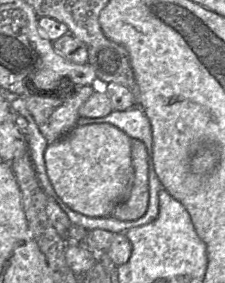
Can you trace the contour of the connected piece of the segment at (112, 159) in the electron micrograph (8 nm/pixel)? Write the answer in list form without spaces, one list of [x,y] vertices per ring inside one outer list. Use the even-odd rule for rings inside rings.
[[[98,123],[98,124],[87,124],[87,125],[76,125],[69,132],[59,138],[53,143],[49,143],[44,152],[44,160],[46,172],[51,181],[51,184],[56,194],[61,200],[73,211],[85,215],[87,217],[107,217],[111,214],[112,210],[120,203],[124,202],[131,192],[133,185],[133,168],[131,161],[131,139],[123,131],[109,123]]]

